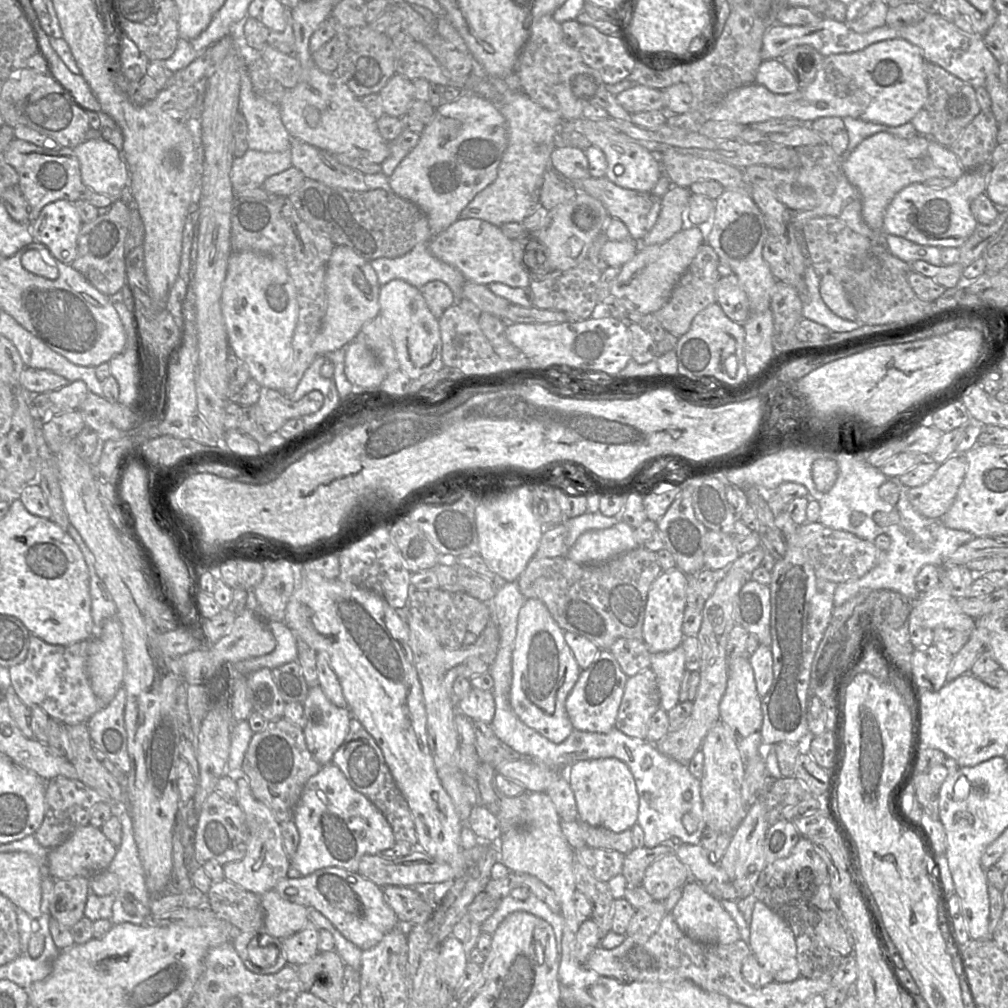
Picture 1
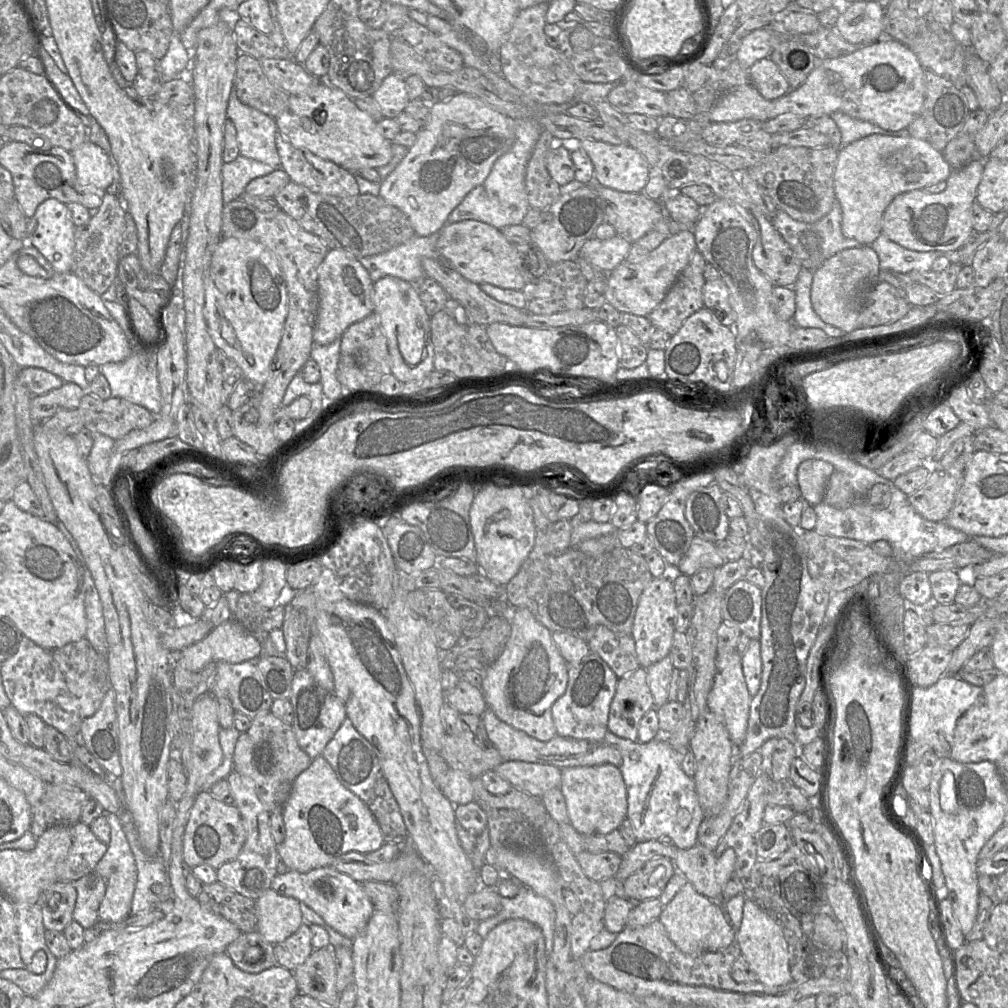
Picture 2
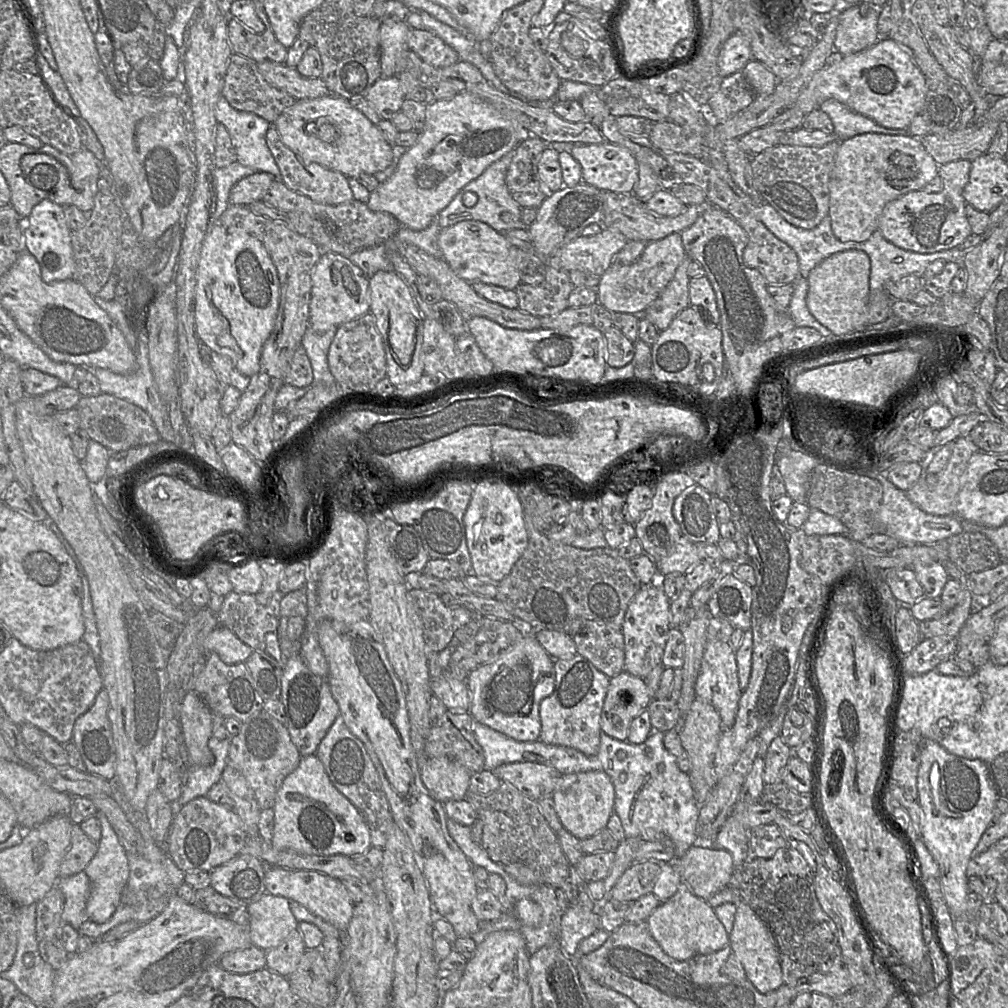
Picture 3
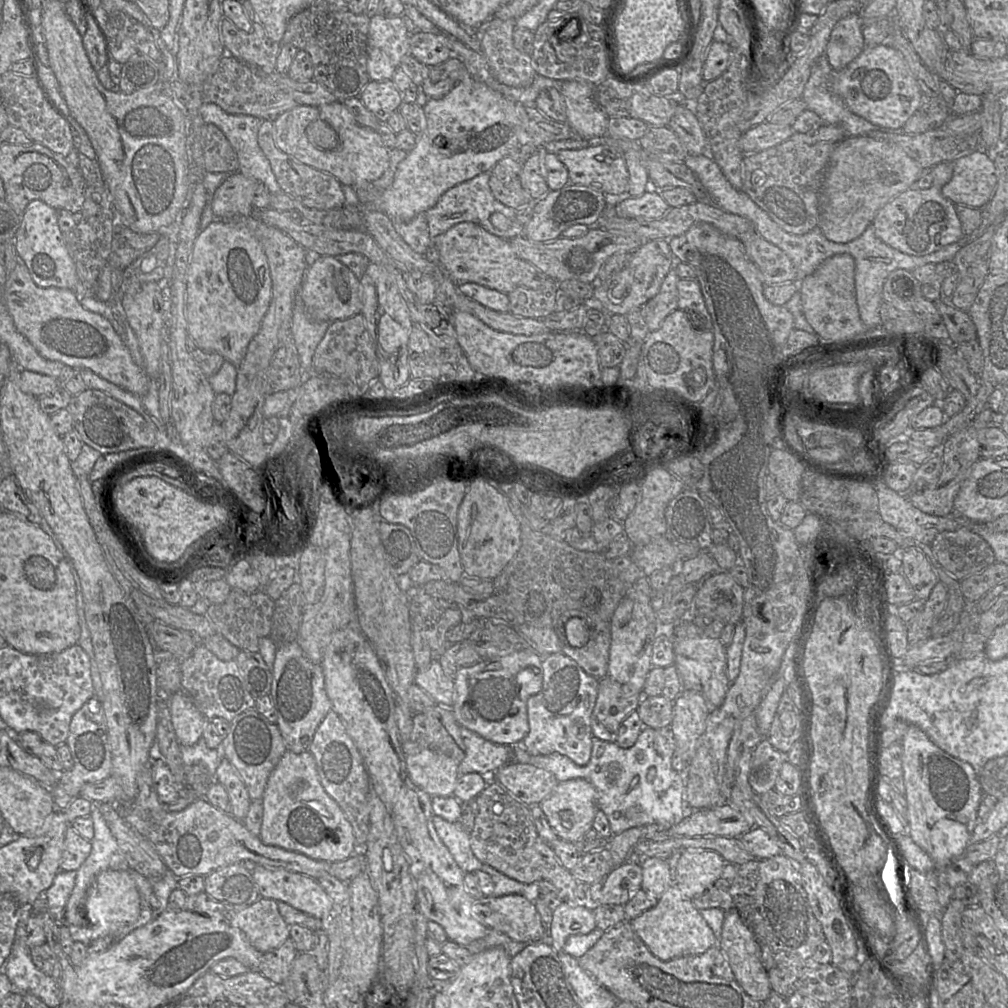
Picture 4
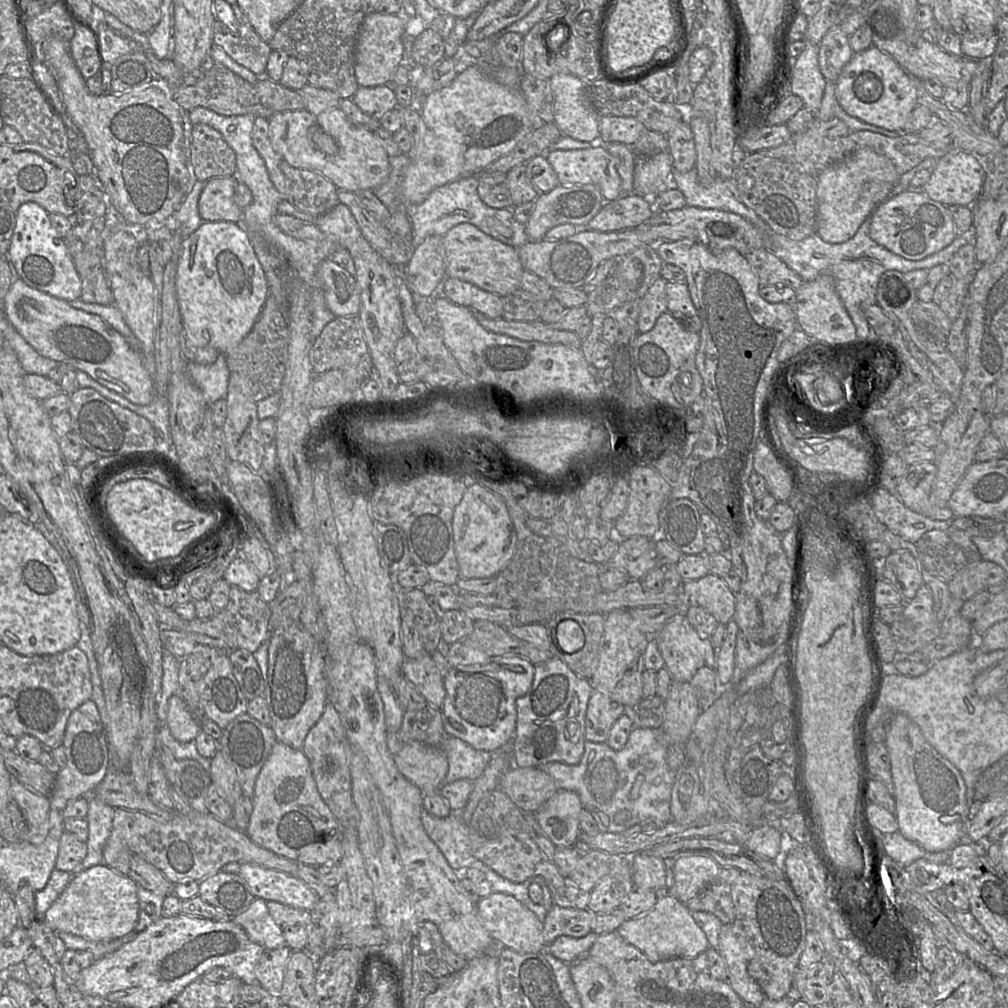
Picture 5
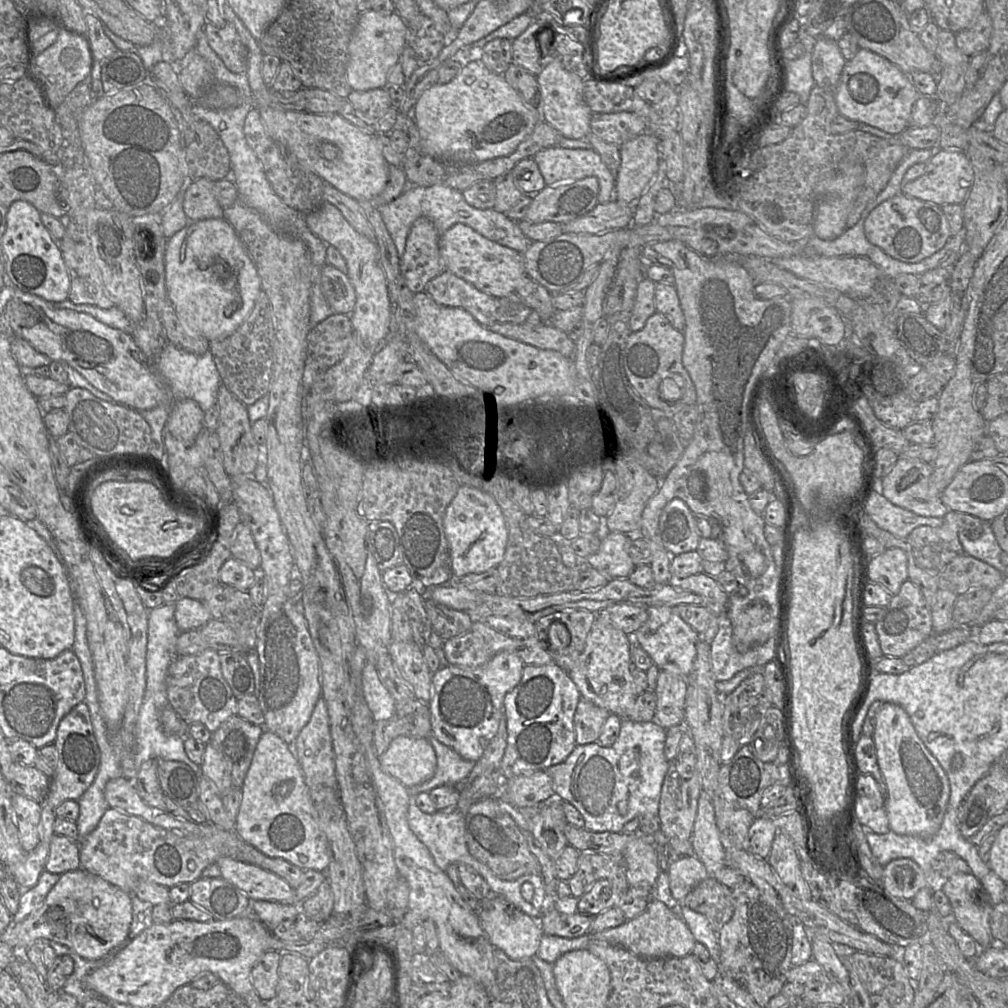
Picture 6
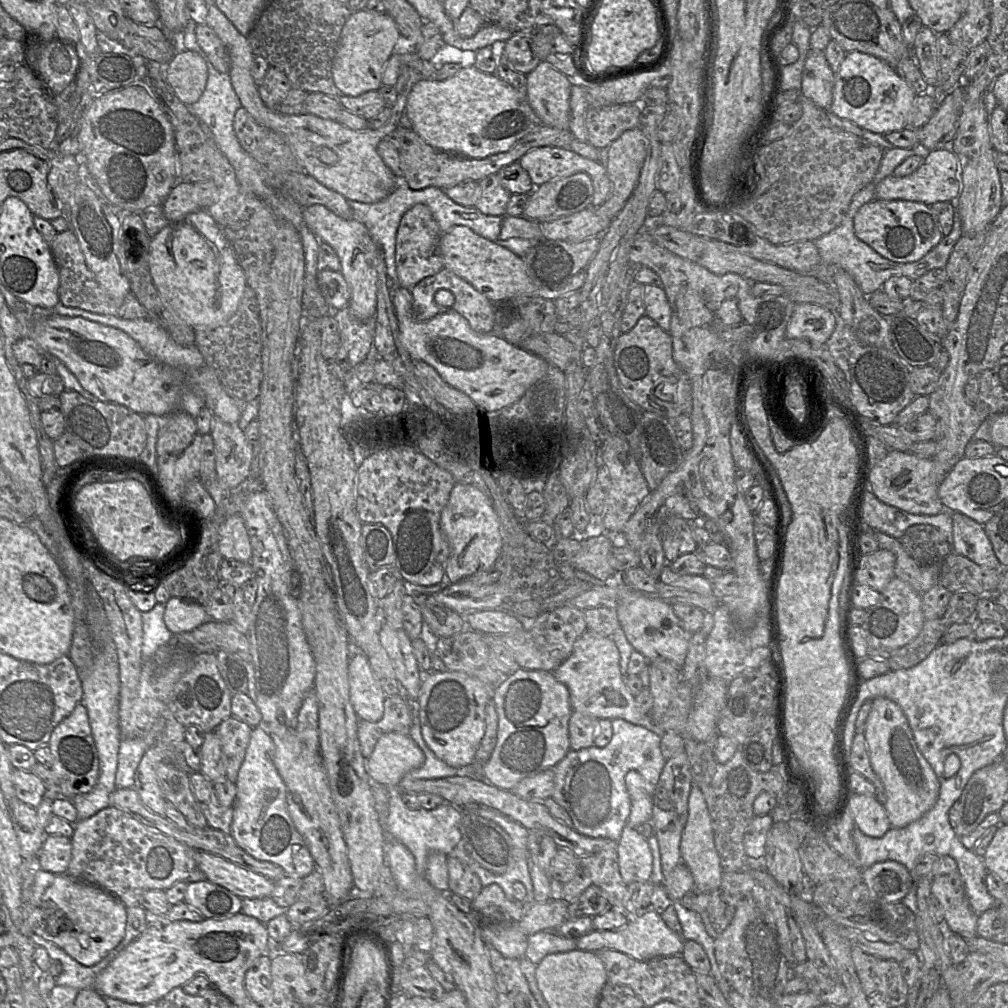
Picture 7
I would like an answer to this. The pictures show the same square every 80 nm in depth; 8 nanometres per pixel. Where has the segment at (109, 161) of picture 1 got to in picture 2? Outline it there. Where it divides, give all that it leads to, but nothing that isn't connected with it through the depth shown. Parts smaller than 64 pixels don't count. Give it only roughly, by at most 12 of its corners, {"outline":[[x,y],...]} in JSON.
{"outline":[[86,140],[70,153],[78,183],[104,194],[118,181],[110,154]]}

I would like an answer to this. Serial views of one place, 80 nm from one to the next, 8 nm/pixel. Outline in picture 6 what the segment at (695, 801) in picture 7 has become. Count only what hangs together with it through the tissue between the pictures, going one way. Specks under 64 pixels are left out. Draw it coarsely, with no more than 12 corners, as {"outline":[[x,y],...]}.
{"outline":[[701,792],[690,838],[709,877],[725,865],[711,798]]}

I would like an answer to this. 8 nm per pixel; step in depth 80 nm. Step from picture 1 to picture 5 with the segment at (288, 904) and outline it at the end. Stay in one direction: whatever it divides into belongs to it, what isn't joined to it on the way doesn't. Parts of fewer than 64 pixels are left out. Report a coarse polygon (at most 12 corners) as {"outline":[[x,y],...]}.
{"outline":[[255,898],[232,921],[265,950],[285,945],[267,902]]}

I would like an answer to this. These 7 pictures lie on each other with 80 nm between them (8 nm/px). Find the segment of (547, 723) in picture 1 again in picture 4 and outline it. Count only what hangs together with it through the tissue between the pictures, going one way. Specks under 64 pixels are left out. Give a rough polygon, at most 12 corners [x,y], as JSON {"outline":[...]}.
{"outline":[[513,652],[460,667],[457,723],[496,744],[529,732],[543,657]]}

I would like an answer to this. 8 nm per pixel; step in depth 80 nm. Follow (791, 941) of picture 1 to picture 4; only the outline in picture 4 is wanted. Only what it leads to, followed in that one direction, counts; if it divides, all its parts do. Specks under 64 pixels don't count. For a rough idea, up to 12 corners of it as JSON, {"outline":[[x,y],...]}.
{"outline":[[736,909],[719,948],[734,980],[754,1000],[771,989],[759,944]]}

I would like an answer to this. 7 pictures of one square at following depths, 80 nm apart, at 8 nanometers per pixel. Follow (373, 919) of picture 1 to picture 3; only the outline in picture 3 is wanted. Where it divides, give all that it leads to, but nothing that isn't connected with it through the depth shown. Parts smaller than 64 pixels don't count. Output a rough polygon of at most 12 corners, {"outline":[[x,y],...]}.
{"outline":[[267,866],[266,893],[345,931],[354,902],[317,871]]}

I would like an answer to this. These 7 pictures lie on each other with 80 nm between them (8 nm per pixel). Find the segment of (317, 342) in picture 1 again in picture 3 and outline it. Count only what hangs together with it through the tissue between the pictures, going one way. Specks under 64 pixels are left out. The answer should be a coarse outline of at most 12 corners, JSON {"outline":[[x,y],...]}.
{"outline":[[323,252],[312,271],[310,328],[369,312],[369,279]]}

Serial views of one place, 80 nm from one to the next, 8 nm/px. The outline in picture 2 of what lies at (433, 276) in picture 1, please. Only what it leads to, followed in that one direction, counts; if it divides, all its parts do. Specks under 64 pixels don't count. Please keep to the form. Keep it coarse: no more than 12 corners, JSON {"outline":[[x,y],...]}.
{"outline":[[439,232],[415,235],[389,251],[357,259],[373,282],[394,276],[416,284],[423,258],[446,263]]}

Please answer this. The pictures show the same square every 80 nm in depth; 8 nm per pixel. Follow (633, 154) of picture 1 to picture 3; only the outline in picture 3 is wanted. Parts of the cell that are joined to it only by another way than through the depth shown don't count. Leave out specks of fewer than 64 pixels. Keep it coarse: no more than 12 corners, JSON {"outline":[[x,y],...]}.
{"outline":[[575,144],[583,183],[632,194],[639,167],[628,149]]}

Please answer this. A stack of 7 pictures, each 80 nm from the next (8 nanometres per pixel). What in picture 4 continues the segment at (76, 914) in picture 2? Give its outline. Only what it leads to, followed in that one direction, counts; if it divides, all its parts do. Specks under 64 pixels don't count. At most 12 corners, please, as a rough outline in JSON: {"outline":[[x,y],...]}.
{"outline":[[59,871],[45,891],[49,918],[65,923],[76,871]]}

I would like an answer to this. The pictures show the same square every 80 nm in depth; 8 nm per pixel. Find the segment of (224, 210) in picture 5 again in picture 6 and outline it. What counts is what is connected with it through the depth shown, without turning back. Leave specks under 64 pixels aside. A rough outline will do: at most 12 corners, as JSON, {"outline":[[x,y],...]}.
{"outline":[[192,181],[183,211],[190,221],[223,218],[214,181]]}

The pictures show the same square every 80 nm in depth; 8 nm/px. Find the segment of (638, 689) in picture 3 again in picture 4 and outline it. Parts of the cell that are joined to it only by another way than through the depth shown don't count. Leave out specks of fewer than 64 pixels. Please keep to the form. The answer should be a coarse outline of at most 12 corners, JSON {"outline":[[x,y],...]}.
{"outline":[[600,679],[591,716],[593,737],[616,742],[637,710],[637,692]]}

